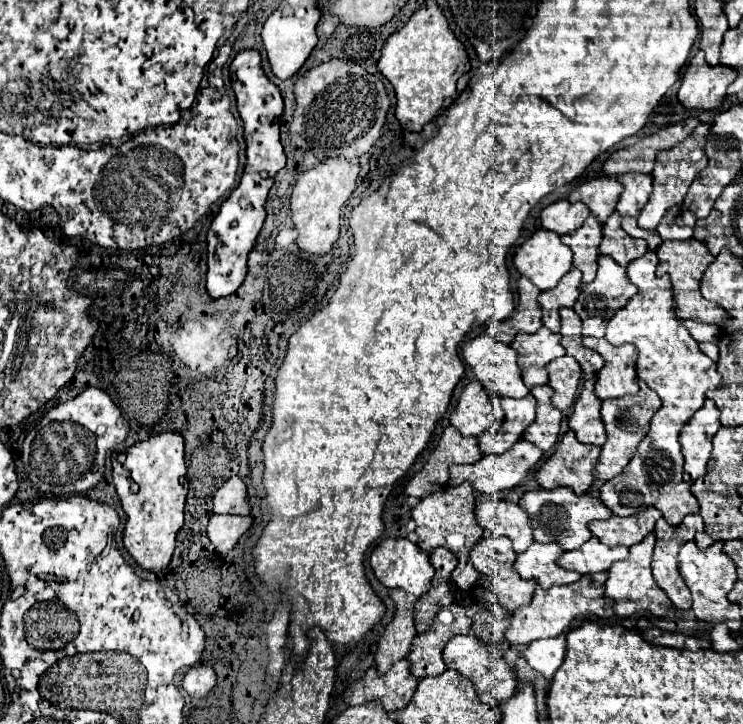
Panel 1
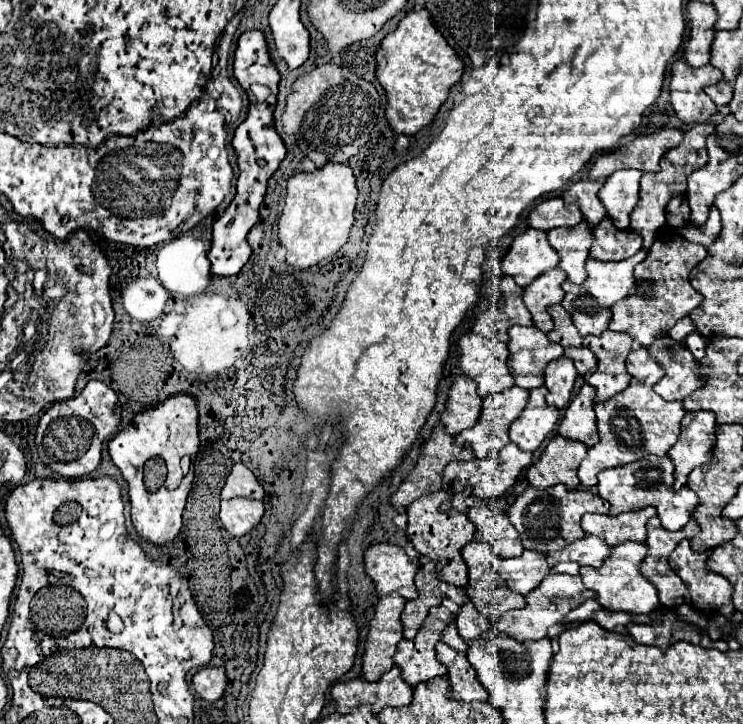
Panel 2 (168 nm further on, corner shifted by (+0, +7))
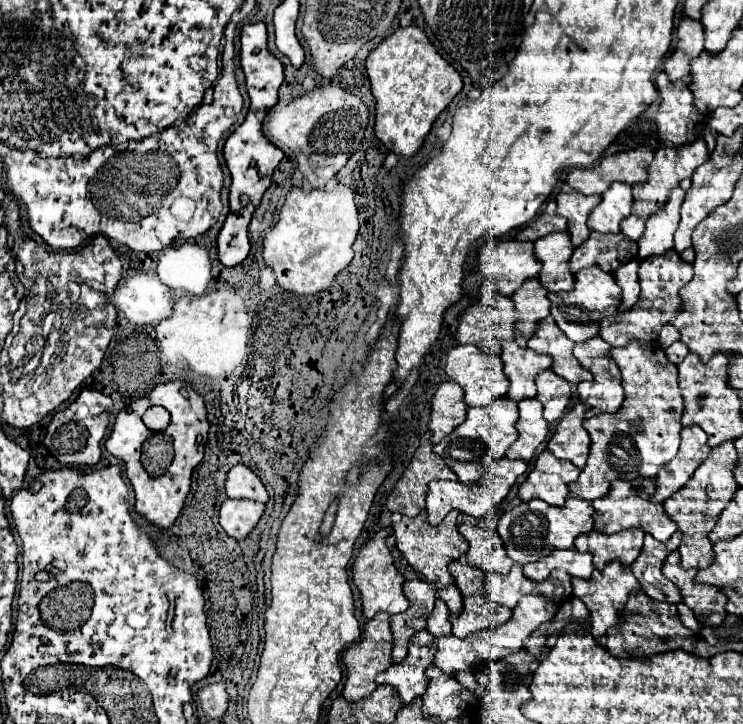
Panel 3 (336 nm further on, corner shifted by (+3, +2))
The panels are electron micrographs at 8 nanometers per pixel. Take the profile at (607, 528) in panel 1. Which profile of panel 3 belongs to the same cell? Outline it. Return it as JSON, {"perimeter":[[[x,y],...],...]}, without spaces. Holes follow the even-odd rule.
{"perimeter":[[[591,530],[587,534],[579,534],[579,538],[575,538],[573,548],[577,552],[589,552],[593,556],[595,568],[601,572],[605,564],[613,560],[619,560],[623,566],[631,566],[639,556],[643,536],[643,530],[623,530],[611,536]]]}

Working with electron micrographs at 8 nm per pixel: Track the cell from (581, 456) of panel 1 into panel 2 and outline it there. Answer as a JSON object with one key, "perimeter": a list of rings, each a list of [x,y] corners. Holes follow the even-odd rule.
{"perimeter":[[[556,435],[548,443],[542,457],[530,465],[526,479],[534,489],[546,489],[556,483],[564,483],[568,489],[578,489],[580,481],[576,477],[576,471],[586,453],[588,447],[582,441]]]}

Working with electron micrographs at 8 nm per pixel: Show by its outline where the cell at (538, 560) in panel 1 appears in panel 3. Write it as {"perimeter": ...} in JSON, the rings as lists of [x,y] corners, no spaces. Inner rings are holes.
{"perimeter":[[[517,564],[511,568],[511,572],[507,576],[487,574],[485,588],[487,588],[489,598],[495,604],[501,604],[507,608],[513,608],[519,602],[519,598],[525,594],[547,594],[543,590],[543,586],[539,586],[537,582],[527,582]]]}

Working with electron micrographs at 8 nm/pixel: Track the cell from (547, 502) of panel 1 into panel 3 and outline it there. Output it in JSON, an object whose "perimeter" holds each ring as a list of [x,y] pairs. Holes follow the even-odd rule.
{"perimeter":[[[567,498],[565,506],[561,508],[547,506],[543,500],[531,500],[505,512],[497,524],[497,534],[503,540],[507,556],[515,564],[523,566],[527,562],[545,558],[553,550],[569,550],[579,534],[593,530],[593,512],[593,506],[579,498]]]}

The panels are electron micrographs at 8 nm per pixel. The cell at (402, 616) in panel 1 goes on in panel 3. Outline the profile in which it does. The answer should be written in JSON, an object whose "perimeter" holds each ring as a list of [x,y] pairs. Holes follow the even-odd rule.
{"perimeter":[[[377,614],[373,620],[365,624],[363,640],[351,644],[343,652],[343,664],[347,668],[347,678],[345,678],[345,688],[343,696],[347,702],[359,702],[367,698],[377,686],[375,686],[375,676],[391,666],[391,646],[393,646],[393,636],[389,630],[389,614]]]}

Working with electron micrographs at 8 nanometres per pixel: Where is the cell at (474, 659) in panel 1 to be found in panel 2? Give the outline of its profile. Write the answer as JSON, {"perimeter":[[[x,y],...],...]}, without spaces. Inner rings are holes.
{"perimeter":[[[438,641],[436,657],[448,669],[448,677],[452,685],[450,697],[456,697],[460,701],[486,701],[488,699],[486,687],[478,681],[478,675],[474,673],[472,665],[466,659],[466,653],[452,649],[444,641]]]}

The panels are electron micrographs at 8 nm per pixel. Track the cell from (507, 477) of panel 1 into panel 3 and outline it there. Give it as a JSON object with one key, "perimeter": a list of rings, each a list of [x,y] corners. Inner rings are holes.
{"perimeter":[[[501,458],[499,462],[493,462],[493,466],[487,470],[487,474],[483,474],[481,482],[477,482],[475,486],[465,486],[461,482],[449,482],[449,480],[433,480],[429,484],[429,492],[427,492],[427,514],[429,514],[427,520],[429,520],[429,524],[437,526],[451,510],[459,510],[473,518],[481,518],[481,516],[493,512],[495,506],[501,504],[501,500],[507,496],[507,492],[515,484],[515,480],[525,470],[527,470],[525,462]]]}

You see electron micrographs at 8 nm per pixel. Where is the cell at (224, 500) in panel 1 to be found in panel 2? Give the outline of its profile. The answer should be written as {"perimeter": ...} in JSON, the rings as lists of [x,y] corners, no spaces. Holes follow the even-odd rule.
{"perimeter":[[[242,463],[234,465],[220,493],[220,499],[234,499],[234,497],[250,497],[258,501],[264,499],[264,489],[260,487],[256,475]]]}

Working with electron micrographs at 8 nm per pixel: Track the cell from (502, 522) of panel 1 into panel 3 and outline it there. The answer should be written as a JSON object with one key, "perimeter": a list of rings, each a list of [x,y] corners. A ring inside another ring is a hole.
{"perimeter":[[[461,524],[459,534],[467,540],[469,552],[465,554],[465,562],[473,568],[481,568],[483,572],[507,574],[513,566],[511,558],[503,550],[503,542],[499,542],[497,532],[487,532],[473,524]]]}

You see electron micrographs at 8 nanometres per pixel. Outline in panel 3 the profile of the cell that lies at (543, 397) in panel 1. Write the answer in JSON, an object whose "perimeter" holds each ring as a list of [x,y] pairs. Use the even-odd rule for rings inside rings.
{"perimeter":[[[537,398],[519,402],[519,420],[517,420],[519,438],[507,448],[507,458],[529,462],[539,448],[539,444],[549,434],[549,424],[543,418],[543,406]]]}

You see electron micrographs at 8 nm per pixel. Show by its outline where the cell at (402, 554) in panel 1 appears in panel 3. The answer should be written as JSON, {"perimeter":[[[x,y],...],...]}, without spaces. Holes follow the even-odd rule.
{"perimeter":[[[379,530],[357,554],[355,564],[353,564],[353,582],[361,592],[361,608],[363,608],[363,616],[367,620],[371,620],[377,612],[387,612],[387,614],[399,614],[405,612],[409,602],[407,598],[403,598],[403,574],[395,568],[393,564],[393,556],[385,544],[389,530]]]}

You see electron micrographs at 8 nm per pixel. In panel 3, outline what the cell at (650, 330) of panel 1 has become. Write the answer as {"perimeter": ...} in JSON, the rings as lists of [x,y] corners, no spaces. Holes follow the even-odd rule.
{"perimeter":[[[635,478],[635,480],[615,480],[611,484],[611,494],[607,498],[599,498],[593,502],[595,514],[593,514],[593,530],[603,532],[603,534],[615,534],[619,530],[627,528],[641,528],[645,534],[651,534],[659,542],[667,542],[677,526],[665,516],[663,506],[653,504],[649,496],[655,494],[655,484],[647,478]]]}

